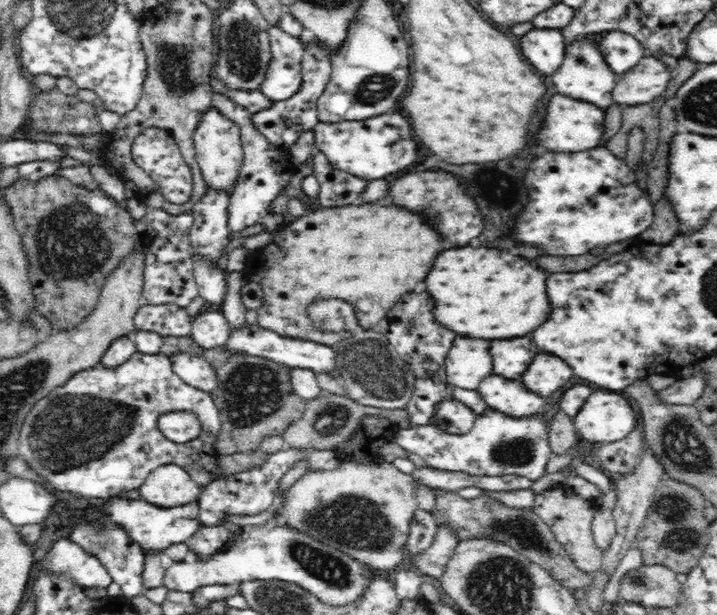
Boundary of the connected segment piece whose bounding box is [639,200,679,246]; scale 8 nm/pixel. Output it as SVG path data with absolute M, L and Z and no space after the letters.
M662 200L656 204L654 209L655 215L652 224L649 224L639 236L648 244L671 245L679 235L674 214L671 214L670 207L666 206L666 202L662 202Z

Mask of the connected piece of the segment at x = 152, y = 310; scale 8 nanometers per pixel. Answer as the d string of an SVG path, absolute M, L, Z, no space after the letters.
M142 303L136 311L134 332L152 331L164 338L190 336L193 317L186 307L174 303L150 304Z

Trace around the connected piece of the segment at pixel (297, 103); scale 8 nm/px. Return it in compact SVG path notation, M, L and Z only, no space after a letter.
M305 52L301 64L301 86L291 98L272 102L266 109L251 113L251 126L262 134L266 141L284 151L291 149L302 138L302 134L313 131L319 123L316 113L317 99L324 93L330 81L331 65L320 53Z

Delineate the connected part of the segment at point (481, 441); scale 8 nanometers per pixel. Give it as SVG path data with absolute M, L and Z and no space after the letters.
M488 410L475 420L474 426L467 432L451 435L449 432L436 427L434 424L415 425L414 427L394 428L392 441L402 446L407 452L418 454L432 468L450 472L462 472L470 476L504 476L504 474L519 474L530 480L538 480L544 473L546 462L553 453L547 440L547 428L540 417L512 419L510 416Z

